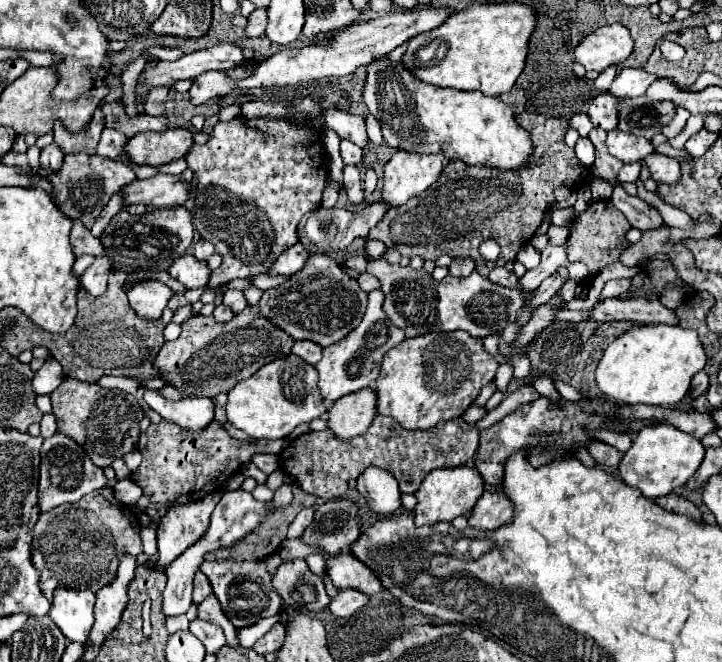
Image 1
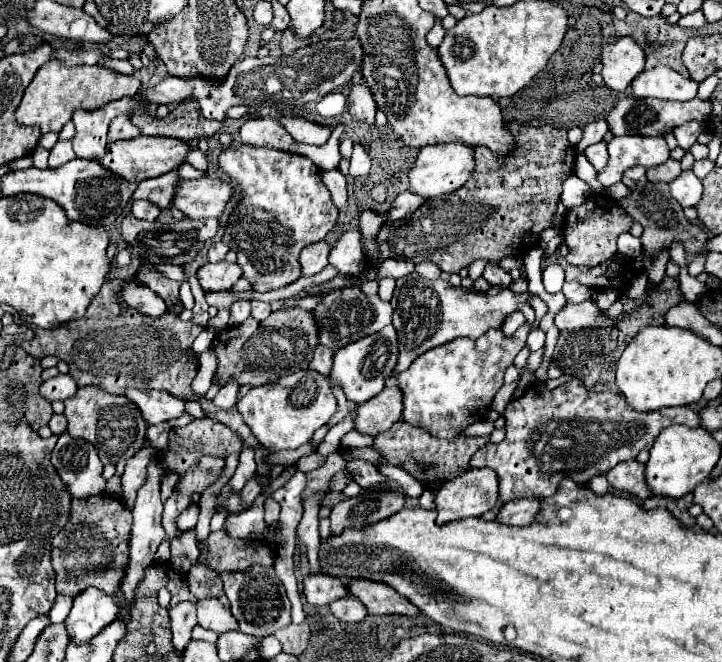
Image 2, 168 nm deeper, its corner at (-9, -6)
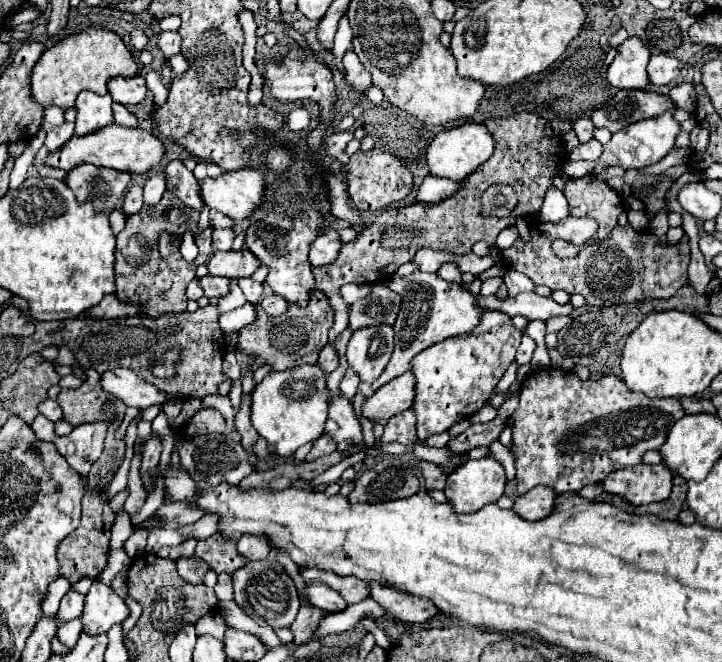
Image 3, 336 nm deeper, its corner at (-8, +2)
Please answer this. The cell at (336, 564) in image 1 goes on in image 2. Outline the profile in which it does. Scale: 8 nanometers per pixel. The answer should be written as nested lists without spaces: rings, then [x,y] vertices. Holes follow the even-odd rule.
[[[355,578],[349,582],[347,588],[349,588],[349,594],[359,598],[367,606],[367,612],[373,616],[381,616],[381,614],[417,616],[419,614],[419,610],[405,596],[399,596],[387,584]]]

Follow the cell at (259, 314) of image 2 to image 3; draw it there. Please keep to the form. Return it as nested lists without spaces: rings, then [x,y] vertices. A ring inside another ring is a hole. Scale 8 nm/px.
[[[276,294],[262,298],[262,300],[260,300],[260,306],[262,306],[262,310],[264,310],[266,314],[270,314],[270,316],[282,316],[282,314],[288,310],[288,302],[286,302],[284,298],[276,296]]]

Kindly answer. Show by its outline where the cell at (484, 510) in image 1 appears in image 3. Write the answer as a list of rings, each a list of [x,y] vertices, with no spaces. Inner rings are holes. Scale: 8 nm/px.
[[[536,486],[528,494],[520,496],[514,502],[512,510],[524,520],[542,520],[552,512],[554,500],[556,500],[556,494],[550,486]]]

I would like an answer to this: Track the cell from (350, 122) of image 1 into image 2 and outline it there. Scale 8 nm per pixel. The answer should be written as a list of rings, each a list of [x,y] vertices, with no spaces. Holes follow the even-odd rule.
[[[357,84],[351,88],[349,98],[347,98],[347,110],[351,112],[353,118],[373,124],[375,122],[375,112],[377,112],[377,104],[373,100],[371,90],[365,84]]]

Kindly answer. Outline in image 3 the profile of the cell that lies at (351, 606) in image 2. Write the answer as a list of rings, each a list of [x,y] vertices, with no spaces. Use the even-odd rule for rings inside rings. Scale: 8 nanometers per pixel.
[[[308,582],[306,584],[306,602],[318,606],[328,612],[342,612],[348,604],[340,598],[338,592],[330,590],[324,582]]]

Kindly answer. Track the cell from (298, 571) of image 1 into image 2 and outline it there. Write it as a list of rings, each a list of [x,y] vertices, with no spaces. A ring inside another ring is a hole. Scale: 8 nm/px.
[[[323,573],[309,574],[303,585],[303,598],[314,607],[329,606],[335,600],[347,596],[347,584],[341,578]]]

